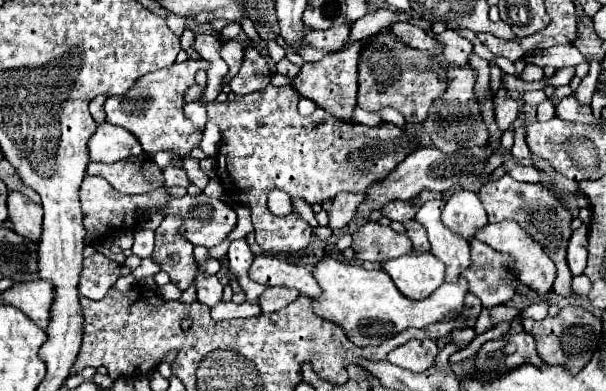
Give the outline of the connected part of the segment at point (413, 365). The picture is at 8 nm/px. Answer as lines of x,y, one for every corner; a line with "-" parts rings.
411,340
395,350
389,352
389,362
413,372
423,372
427,370
437,356
437,342
435,340

